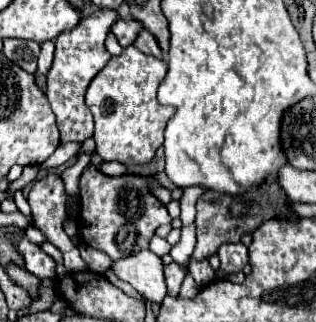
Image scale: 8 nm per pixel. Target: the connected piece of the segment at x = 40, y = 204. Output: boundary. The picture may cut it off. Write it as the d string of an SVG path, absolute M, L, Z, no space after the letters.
M48 173L48 175L44 175L42 179L34 181L34 185L32 185L28 197L30 197L30 207L32 207L34 227L40 229L40 231L46 235L46 239L48 239L50 243L54 243L54 245L62 251L66 271L69 273L77 273L86 270L86 263L82 261L82 257L80 257L80 253L78 253L78 247L72 245L70 237L68 237L66 231L64 231L64 221L66 221L66 217L68 217L68 213L66 213L68 195L66 195L66 189L64 189L64 181L62 181L58 175Z

